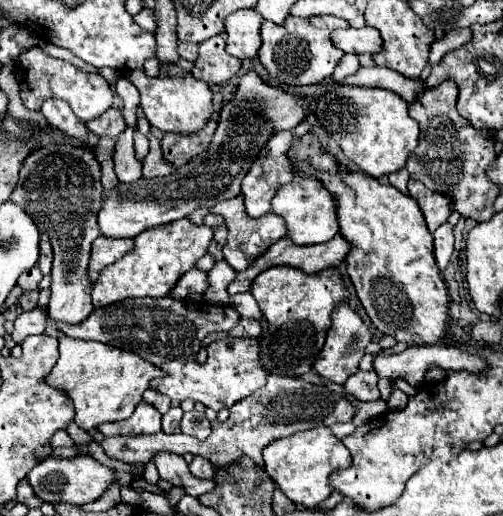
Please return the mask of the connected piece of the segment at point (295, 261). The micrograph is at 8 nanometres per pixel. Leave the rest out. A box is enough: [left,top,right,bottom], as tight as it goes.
[228,232,352,296]

